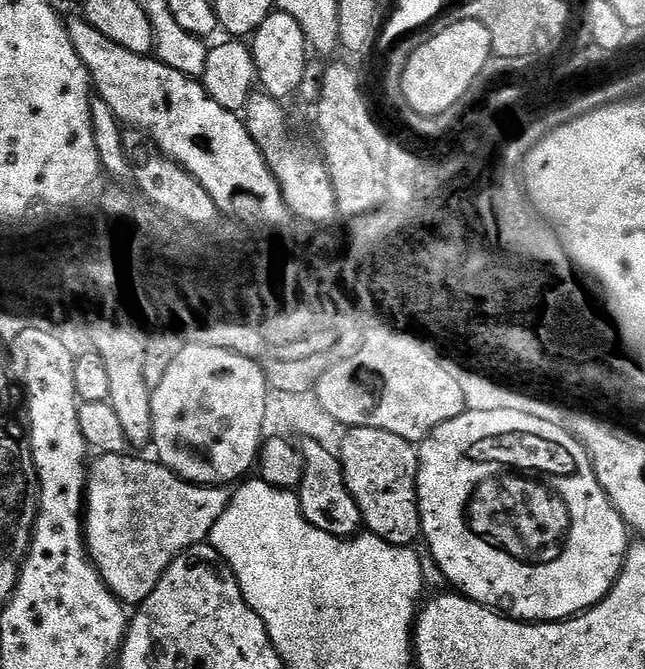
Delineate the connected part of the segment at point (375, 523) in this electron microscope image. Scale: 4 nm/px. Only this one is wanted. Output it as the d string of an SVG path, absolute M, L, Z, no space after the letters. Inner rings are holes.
M350 428L338 447L344 481L360 511L363 527L369 533L399 548L415 545L421 539L420 503L416 475L420 465L418 448L398 434L373 428Z

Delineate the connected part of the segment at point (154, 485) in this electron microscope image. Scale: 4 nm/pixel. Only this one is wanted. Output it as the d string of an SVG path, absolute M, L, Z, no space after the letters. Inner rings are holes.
M140 454L97 455L91 461L84 489L88 559L125 606L138 606L150 598L165 570L180 556L191 553L195 544L211 537L214 522L222 518L232 501L231 487L190 484L152 460L143 460Z

